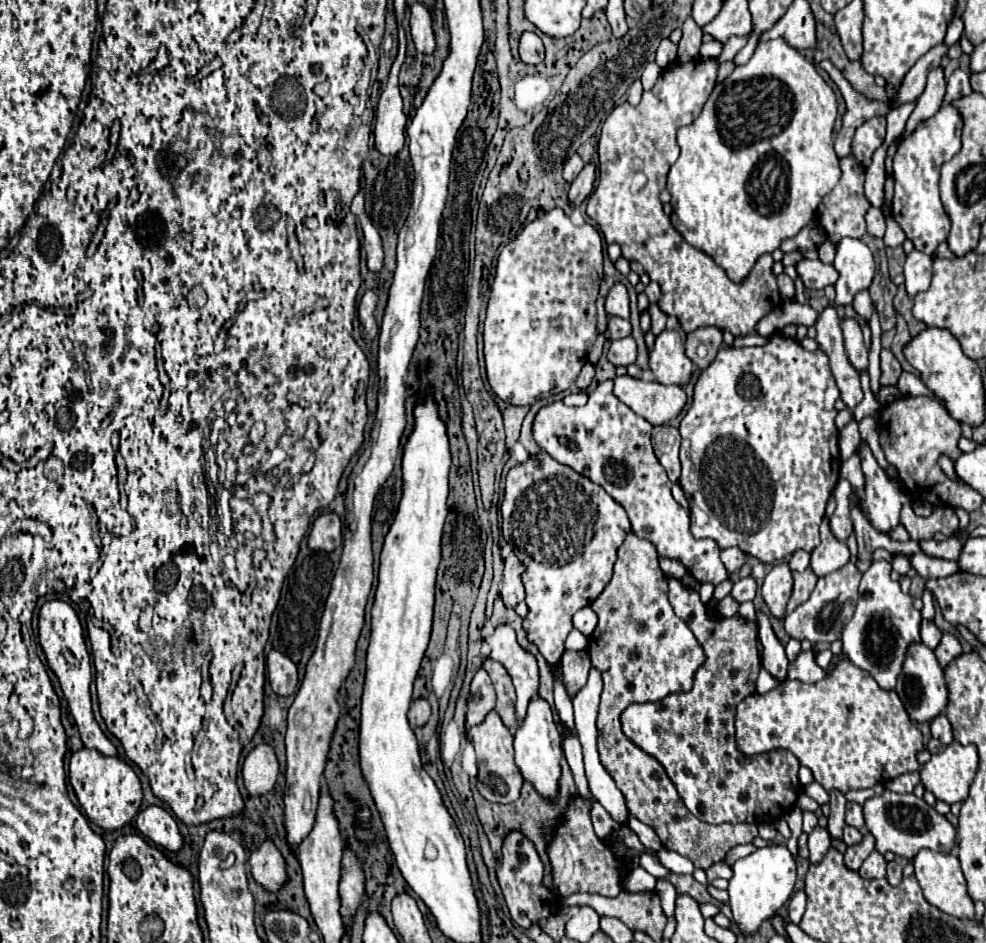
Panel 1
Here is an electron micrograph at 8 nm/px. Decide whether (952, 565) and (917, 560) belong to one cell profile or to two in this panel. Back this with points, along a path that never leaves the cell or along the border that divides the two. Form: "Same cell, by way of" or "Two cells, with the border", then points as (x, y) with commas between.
Same cell, by way of (943, 572), (933, 564)

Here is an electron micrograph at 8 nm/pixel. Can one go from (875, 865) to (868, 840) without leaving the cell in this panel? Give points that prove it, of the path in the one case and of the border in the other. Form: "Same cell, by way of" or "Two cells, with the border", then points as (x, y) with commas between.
Two cells, with the border (858, 871), (860, 869), (860, 866), (862, 866), (862, 864), (864, 863), (864, 860), (866, 860), (866, 858), (868, 858), (868, 856), (875, 849)

